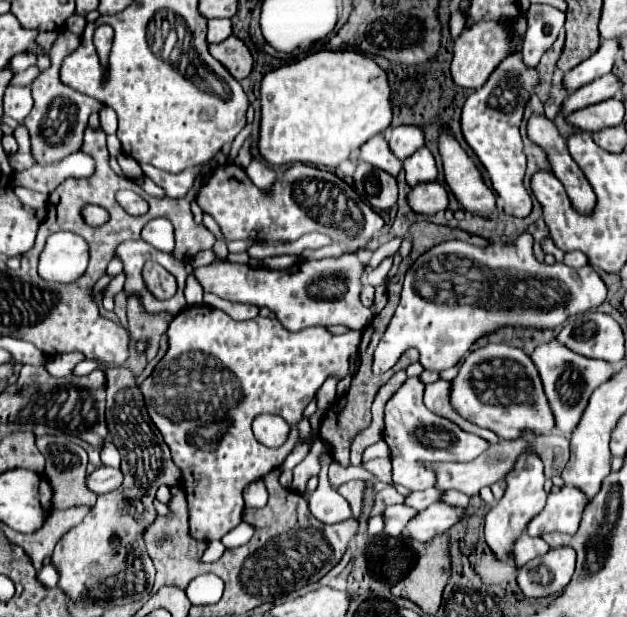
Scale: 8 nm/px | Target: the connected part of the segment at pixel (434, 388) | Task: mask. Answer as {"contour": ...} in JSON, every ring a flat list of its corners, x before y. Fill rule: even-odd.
{"contour":[[436,380,434,384,428,384,426,390,424,390,424,404,426,404,426,408,432,410,434,414,442,416,442,418,452,420,452,422,458,424,462,430,472,432,472,434,478,434,478,436,484,438,486,442,496,444,496,442,498,442,498,436,496,436,492,430,480,428,480,426,476,426,476,424,470,424,468,420,464,420,462,416,458,416,458,414,454,412,454,408,450,406,448,392,450,392,450,382,446,382,446,380]]}

